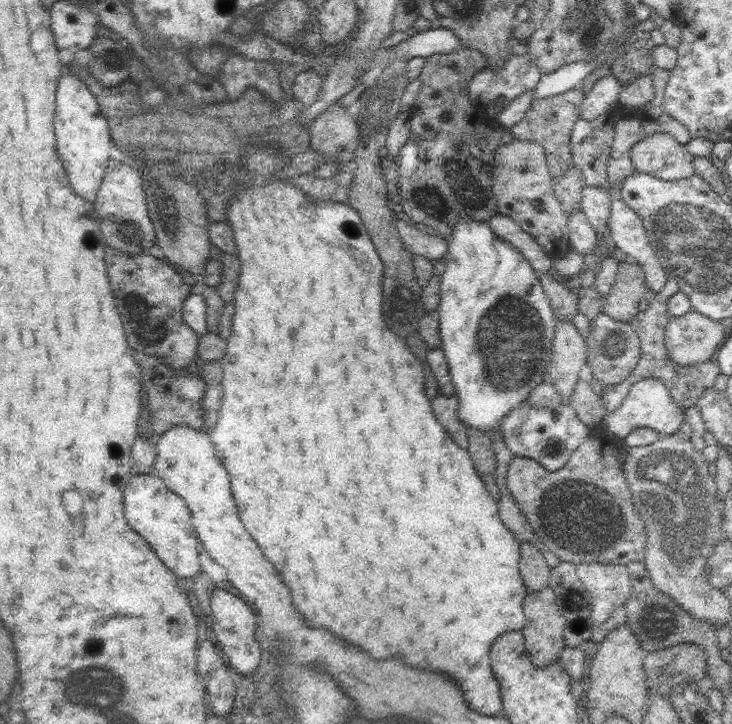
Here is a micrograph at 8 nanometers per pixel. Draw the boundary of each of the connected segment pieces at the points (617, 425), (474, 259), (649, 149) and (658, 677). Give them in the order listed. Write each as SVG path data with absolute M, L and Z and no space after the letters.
M643 378L643 380L635 382L615 412L605 410L601 414L601 426L607 432L609 440L625 440L633 428L649 428L655 434L659 434L659 438L673 436L673 434L681 432L683 424L685 424L683 408L673 402L667 386L659 378Z
M457 216L457 222L453 224L451 230L451 240L447 240L447 254L445 254L447 262L445 262L445 272L441 274L441 282L439 282L439 336L441 336L441 350L443 356L447 360L449 366L449 376L455 388L455 396L459 400L459 408L457 408L457 418L465 428L471 430L479 430L479 432L493 432L501 428L503 418L521 402L525 402L531 394L531 390L535 386L539 386L541 382L549 382L549 366L551 366L551 348L553 348L553 336L555 336L555 322L557 318L553 316L553 310L549 308L549 298L543 292L543 286L539 282L539 278L535 276L531 264L527 262L527 258L513 248L513 244L509 244L507 240L499 240L495 238L495 234L489 230L489 224L483 220L473 220L471 216Z
M665 132L643 136L633 144L629 156L637 172L655 176L663 182L691 178L695 174L691 148L677 144L673 136Z
M691 642L655 652L645 652L643 668L647 674L647 688L669 696L671 688L683 688L687 682L693 682L693 674L701 678L705 670L705 660L705 650Z

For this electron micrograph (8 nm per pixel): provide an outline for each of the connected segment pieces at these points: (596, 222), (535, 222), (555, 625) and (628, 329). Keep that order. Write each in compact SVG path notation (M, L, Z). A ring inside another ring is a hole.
M585 186L581 190L581 212L587 216L595 232L603 232L609 224L609 202L605 188Z
M513 140L505 146L499 146L493 150L493 172L491 172L491 194L497 200L497 214L509 216L523 232L531 234L531 238L549 254L551 258L561 258L569 252L569 232L567 232L567 214L561 210L559 200L553 194L553 178L547 174L545 166L545 150L529 144L527 140Z
M547 586L539 592L527 592L525 600L523 600L523 610L525 610L525 628L521 630L523 632L523 640L525 640L525 650L531 658L531 662L535 666L549 666L553 662L559 660L559 654L561 650L565 648L565 638L563 638L563 632L565 632L565 618L563 614L559 612L559 606L555 604L555 594L553 590Z
M599 314L591 324L591 332L587 336L587 344L591 344L593 350L597 350L597 356L595 360L589 358L587 354L587 366L589 364L595 364L595 370L591 366L591 374L593 374L593 380L601 382L603 390L605 386L615 386L623 380L627 380L633 372L633 368L639 364L639 358L641 358L641 348L639 348L639 336L635 332L635 324L633 322L615 322L613 318L609 318L607 314Z

